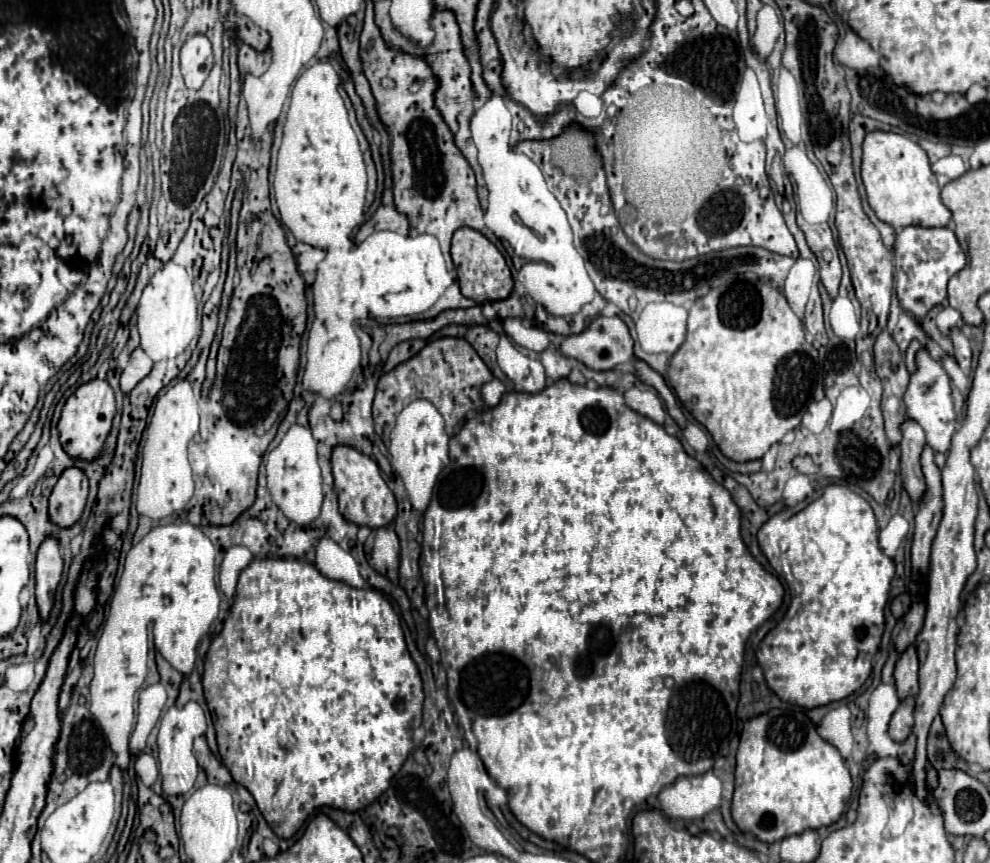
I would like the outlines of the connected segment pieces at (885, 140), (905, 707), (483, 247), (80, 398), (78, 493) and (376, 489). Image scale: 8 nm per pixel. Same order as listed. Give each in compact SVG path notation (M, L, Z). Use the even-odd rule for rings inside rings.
M872 131L864 137L862 181L876 217L894 229L908 225L944 227L950 221L950 211L940 201L940 187L930 169L926 151L904 135L892 131Z
M906 697L900 701L896 713L892 715L892 721L890 721L890 727L888 727L888 733L894 741L904 741L910 731L912 731L912 725L914 725L914 699L912 697Z
M458 229L452 237L450 253L458 275L458 285L464 297L474 299L476 303L486 303L486 301L506 299L510 295L514 281L510 269L506 267L504 255L482 233L476 233L476 229Z
M96 377L96 381L88 381L80 385L66 401L62 409L62 417L58 421L58 431L60 431L60 443L64 451L70 457L78 459L96 459L102 451L104 439L110 433L112 427L112 417L116 415L116 403L114 403L114 393L108 381Z
M68 467L50 495L50 519L62 527L74 525L86 505L88 477L82 469Z
M336 445L336 449L332 449L330 465L332 465L332 475L334 475L334 491L338 493L340 513L344 515L344 519L356 525L366 525L370 529L384 527L394 519L396 499L392 491L388 489L386 481L382 479L380 469L374 459L370 459L368 455L360 453L358 449L350 445Z

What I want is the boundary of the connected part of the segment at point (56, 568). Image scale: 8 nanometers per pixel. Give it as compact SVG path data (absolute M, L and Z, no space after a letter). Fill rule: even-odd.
M48 535L36 557L36 601L40 609L40 617L48 617L52 603L54 603L54 593L60 583L64 569L62 553L60 553L60 541L52 535Z

